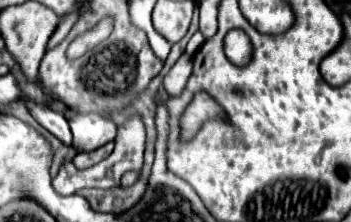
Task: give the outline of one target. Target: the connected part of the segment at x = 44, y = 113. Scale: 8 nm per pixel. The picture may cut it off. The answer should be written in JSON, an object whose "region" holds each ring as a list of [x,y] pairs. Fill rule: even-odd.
{"region":[[[36,102],[36,122],[40,122],[50,134],[54,134],[66,146],[72,146],[72,132],[68,128],[68,120],[60,112]]]}

